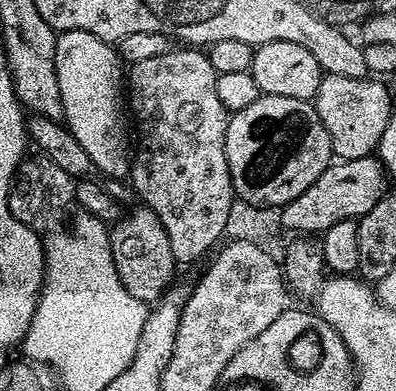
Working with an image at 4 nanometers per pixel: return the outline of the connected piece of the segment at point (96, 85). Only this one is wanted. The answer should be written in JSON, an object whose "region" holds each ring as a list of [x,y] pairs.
{"region":[[[66,31],[56,39],[54,71],[58,75],[58,91],[62,95],[63,120],[68,130],[78,139],[82,151],[90,155],[93,166],[101,169],[108,179],[124,179],[130,173],[130,129],[124,126],[126,117],[126,69],[117,53],[117,46],[111,41],[98,39],[90,31]]]}

